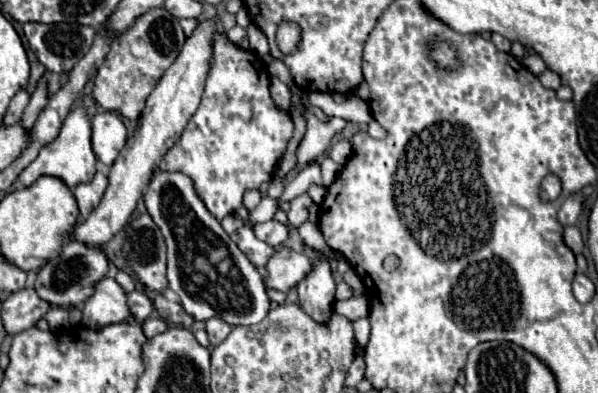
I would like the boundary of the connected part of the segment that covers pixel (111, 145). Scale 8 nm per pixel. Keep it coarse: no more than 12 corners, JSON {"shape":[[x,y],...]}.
{"shape":[[118,114],[92,118],[92,148],[112,166],[128,138]]}

